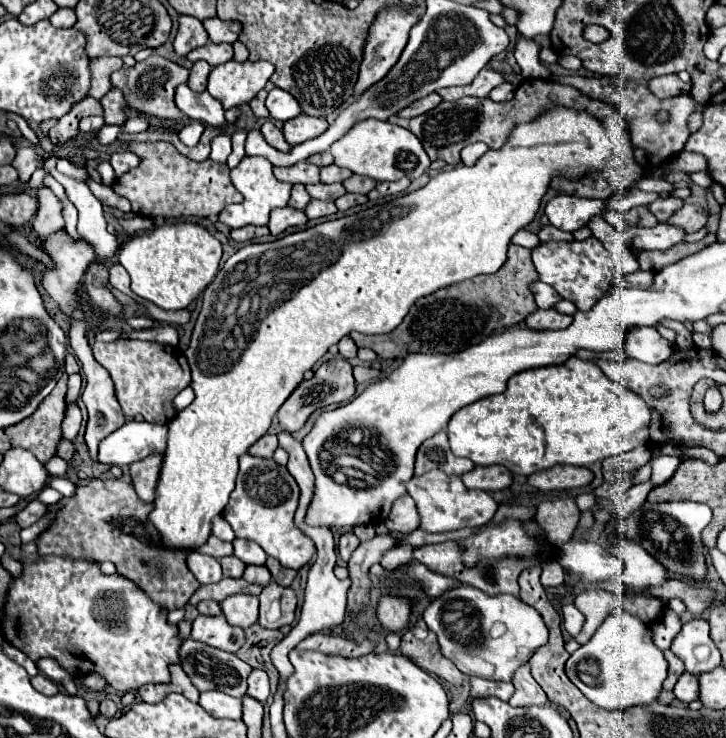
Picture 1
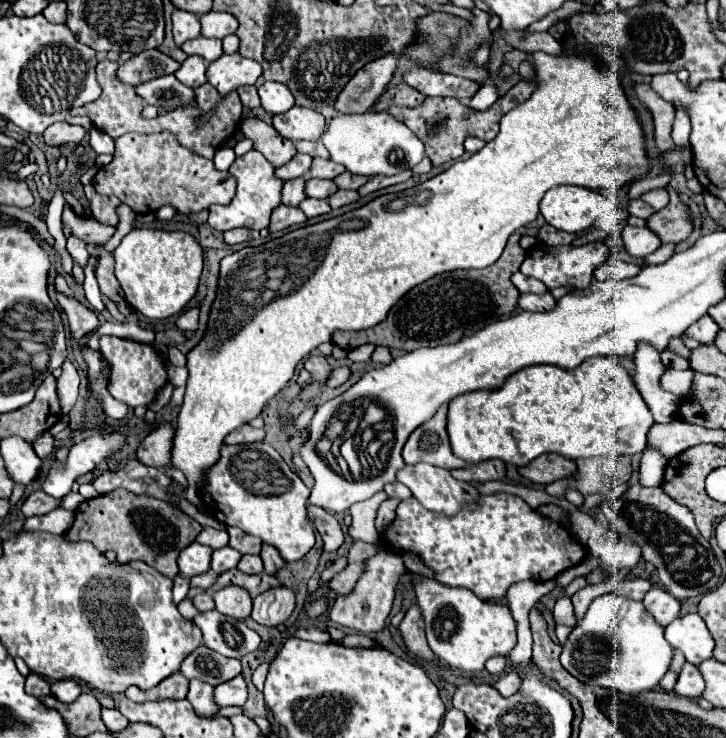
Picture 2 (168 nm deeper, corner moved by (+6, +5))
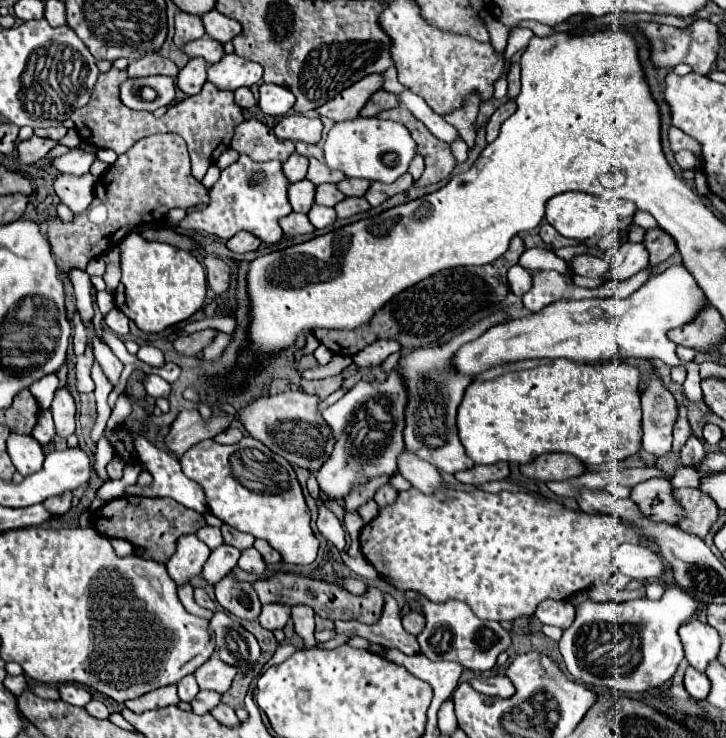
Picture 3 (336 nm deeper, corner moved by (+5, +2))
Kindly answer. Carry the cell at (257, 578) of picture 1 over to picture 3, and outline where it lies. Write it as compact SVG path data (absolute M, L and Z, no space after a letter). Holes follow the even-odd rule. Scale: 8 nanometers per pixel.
M256 549L242 551L242 557L238 561L238 567L244 569L244 571L248 571L248 573L254 573L254 575L262 575L266 571L266 565L262 561L262 555Z

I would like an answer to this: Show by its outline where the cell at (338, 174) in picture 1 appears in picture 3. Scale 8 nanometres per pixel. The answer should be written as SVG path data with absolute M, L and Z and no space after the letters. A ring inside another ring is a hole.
M310 159L310 167L308 167L308 175L306 175L314 185L322 185L322 183L338 183L344 179L342 171L332 171L330 167L326 167L326 163L320 163L318 159Z

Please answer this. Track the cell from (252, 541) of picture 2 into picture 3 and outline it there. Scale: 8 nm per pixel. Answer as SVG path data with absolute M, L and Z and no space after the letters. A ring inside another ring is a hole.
M222 525L222 535L224 535L224 543L226 545L232 545L232 547L236 547L240 551L250 549L254 545L254 537L252 535L242 533L242 531L236 531L230 525Z

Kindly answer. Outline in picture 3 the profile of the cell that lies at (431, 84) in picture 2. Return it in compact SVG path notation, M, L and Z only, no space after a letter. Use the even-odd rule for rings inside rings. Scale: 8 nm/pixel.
M394 67L384 71L384 89L392 91L392 93L404 93L404 91L408 91L408 87L402 87L402 83L398 81L398 71Z

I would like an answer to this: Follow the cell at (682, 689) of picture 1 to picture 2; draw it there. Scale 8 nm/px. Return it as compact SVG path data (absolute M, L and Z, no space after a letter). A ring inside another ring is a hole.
M685 662L683 670L679 674L679 680L675 684L675 694L681 694L685 698L699 698L703 694L703 690L705 690L705 682L703 682L699 668Z

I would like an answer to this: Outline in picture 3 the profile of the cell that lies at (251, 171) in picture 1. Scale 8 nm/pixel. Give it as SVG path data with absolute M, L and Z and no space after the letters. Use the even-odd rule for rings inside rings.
M240 155L236 163L232 163L222 171L222 177L210 189L208 209L188 213L180 221L180 227L204 231L220 239L230 239L238 231L250 231L264 243L276 243L282 237L278 219L292 211L286 197L286 187L288 187L288 181L284 179L280 161L256 163L248 155Z

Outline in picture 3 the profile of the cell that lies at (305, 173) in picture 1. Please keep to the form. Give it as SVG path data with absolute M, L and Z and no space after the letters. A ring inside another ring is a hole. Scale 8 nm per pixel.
M292 153L288 157L288 161L284 163L284 175L288 181L300 181L306 177L306 171L308 171L308 159L298 155L298 153Z

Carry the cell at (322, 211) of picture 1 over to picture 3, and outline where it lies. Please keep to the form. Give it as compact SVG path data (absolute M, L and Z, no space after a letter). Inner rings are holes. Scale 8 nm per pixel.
M312 205L312 209L310 209L310 213L308 213L308 219L310 219L310 223L316 227L316 229L322 229L322 227L326 227L326 225L330 225L334 219L336 219L336 213L334 213L334 209L330 209L330 207L322 207L322 205Z

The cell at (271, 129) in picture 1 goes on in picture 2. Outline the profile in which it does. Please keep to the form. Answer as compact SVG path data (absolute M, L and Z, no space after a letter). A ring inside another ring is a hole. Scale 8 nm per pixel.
M245 118L239 126L239 132L243 138L249 138L253 142L253 150L261 152L277 168L289 162L297 152L291 140L281 138L273 126L265 124L259 118Z

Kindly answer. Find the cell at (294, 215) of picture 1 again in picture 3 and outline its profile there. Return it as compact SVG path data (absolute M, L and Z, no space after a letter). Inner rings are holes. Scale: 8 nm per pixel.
M290 213L290 215L286 215L286 217L282 217L280 221L280 227L282 227L282 231L286 233L286 235L290 235L290 237L294 237L294 235L302 235L302 233L310 233L310 231L314 231L314 227L312 227L312 223L308 221L308 217L304 215L304 213Z

